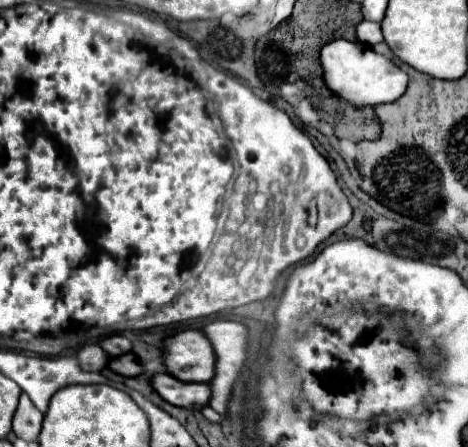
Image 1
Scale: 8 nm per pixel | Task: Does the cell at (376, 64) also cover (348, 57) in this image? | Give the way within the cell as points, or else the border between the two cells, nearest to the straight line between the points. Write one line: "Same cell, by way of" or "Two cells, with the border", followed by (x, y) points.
Same cell, by way of (362, 65)

